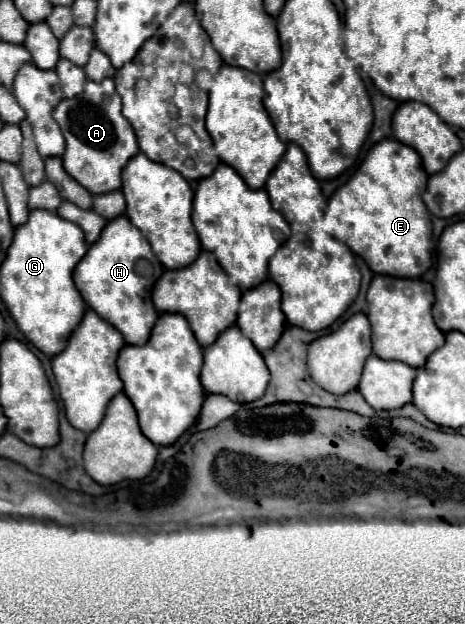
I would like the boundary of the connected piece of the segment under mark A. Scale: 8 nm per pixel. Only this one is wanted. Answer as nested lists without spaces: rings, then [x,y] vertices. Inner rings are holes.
[[[87,81],[81,97],[61,99],[53,111],[53,119],[59,123],[67,143],[65,155],[61,157],[65,171],[93,195],[121,189],[121,171],[139,153],[139,147],[129,121],[121,113],[121,97],[115,81]]]

